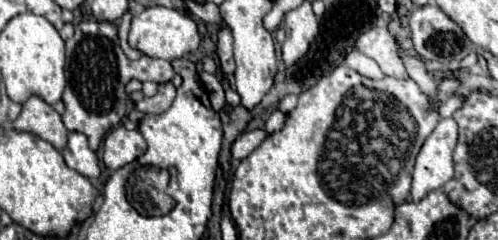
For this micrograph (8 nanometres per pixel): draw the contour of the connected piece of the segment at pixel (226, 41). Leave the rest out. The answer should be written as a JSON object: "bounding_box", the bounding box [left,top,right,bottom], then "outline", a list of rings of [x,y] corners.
{"bounding_box":[218,26,234,74],"outline":[[[226,26],[220,28],[218,32],[218,60],[220,60],[220,70],[224,74],[234,72],[234,56],[232,56],[232,34]]]}

